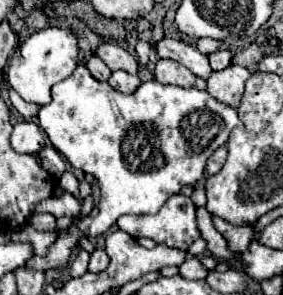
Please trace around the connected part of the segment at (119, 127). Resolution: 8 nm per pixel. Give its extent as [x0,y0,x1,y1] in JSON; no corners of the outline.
[24,64,240,270]

